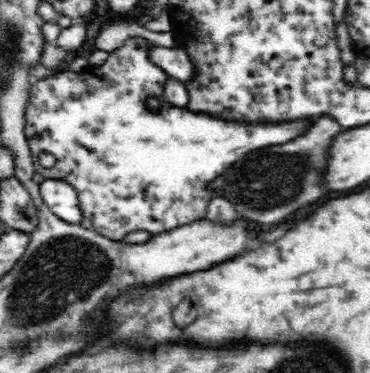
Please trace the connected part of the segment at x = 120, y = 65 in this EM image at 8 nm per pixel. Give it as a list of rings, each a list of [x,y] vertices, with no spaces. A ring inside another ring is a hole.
[[[141,36],[131,37],[125,40],[121,48],[112,50],[107,60],[98,66],[88,66],[84,71],[73,72],[66,68],[59,69],[58,73],[51,77],[39,79],[33,84],[31,100],[27,108],[25,108],[25,130],[24,135],[29,143],[29,148],[34,162],[34,172],[38,172],[45,179],[61,179],[68,182],[77,191],[79,207],[83,216],[91,220],[93,229],[101,235],[114,241],[121,241],[123,238],[133,233],[135,230],[147,230],[151,236],[169,232],[175,227],[181,226],[181,222],[193,222],[193,218],[202,219],[206,216],[209,200],[213,198],[211,194],[207,194],[207,184],[211,180],[215,180],[217,176],[221,176],[233,162],[237,162],[241,158],[241,154],[247,154],[255,148],[263,148],[263,146],[273,146],[273,144],[283,144],[289,142],[289,138],[299,136],[311,122],[293,122],[293,126],[273,126],[273,130],[249,130],[251,124],[241,124],[239,122],[220,120],[220,118],[205,118],[205,113],[195,114],[195,112],[186,107],[176,107],[164,99],[164,86],[168,74],[158,66],[155,66],[148,58],[149,46],[153,43],[148,42],[146,38]],[[49,152],[55,156],[55,164],[52,168],[44,168],[39,163],[39,154]]]

